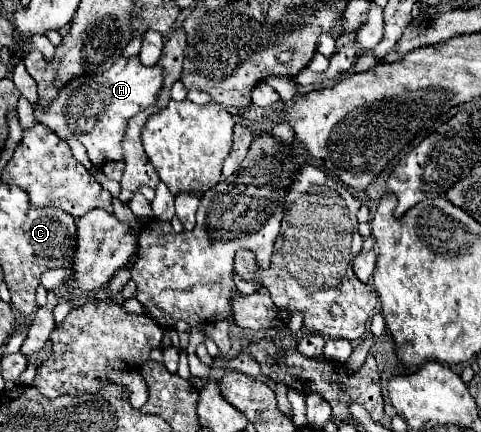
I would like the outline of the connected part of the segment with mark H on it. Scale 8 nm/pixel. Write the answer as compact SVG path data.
M120 56L116 64L104 74L94 78L80 76L80 80L66 84L66 88L58 92L50 108L36 108L34 114L38 122L50 126L62 140L74 136L86 148L90 162L94 166L102 166L112 160L122 160L122 136L128 118L136 116L142 108L154 104L160 86L162 70L158 66L146 68L136 56Z

